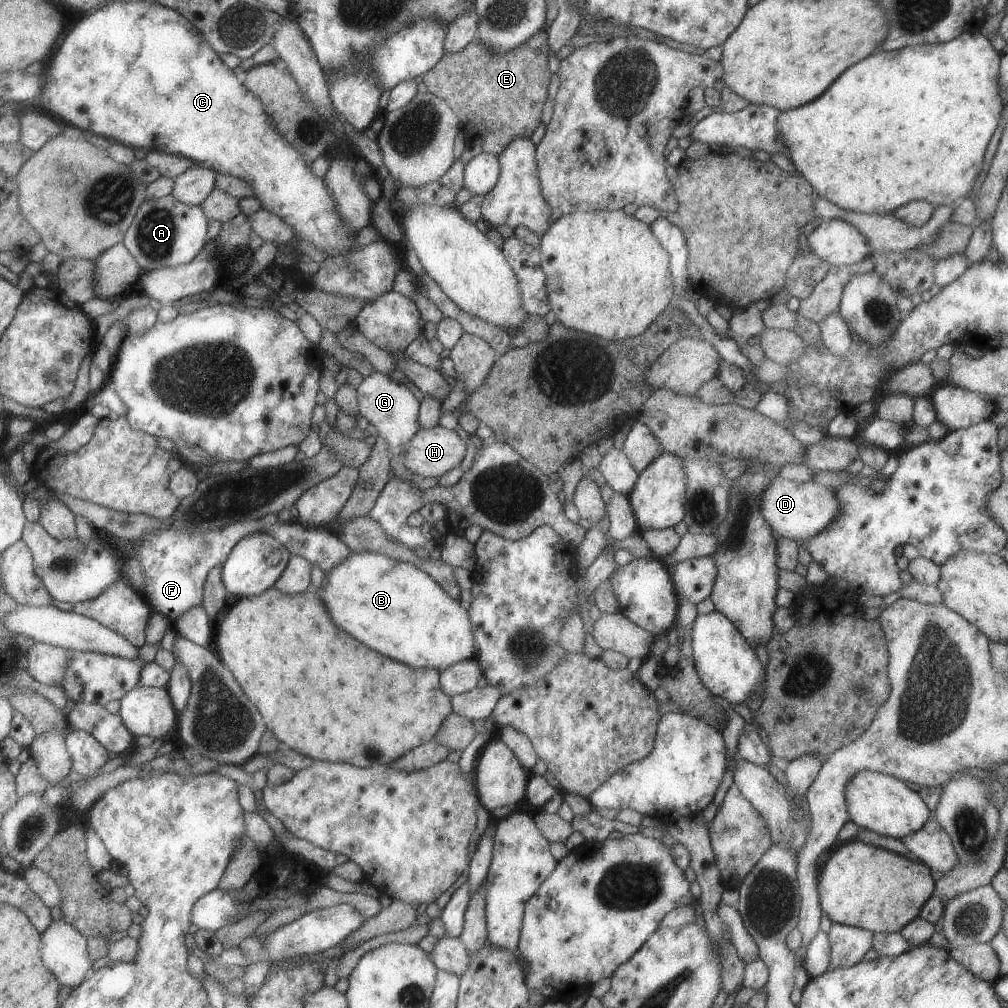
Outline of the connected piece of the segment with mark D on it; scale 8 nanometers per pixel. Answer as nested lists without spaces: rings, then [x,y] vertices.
[[[776,475],[769,488],[761,492],[761,516],[769,524],[773,533],[793,540],[800,545],[803,540],[811,540],[823,528],[829,528],[833,520],[839,516],[839,504],[832,488],[815,482],[793,482]]]

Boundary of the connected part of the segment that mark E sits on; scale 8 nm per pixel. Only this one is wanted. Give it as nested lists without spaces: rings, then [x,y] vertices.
[[[544,30],[535,32],[521,46],[509,52],[491,52],[487,46],[474,39],[459,52],[444,52],[433,68],[422,75],[422,82],[427,87],[427,93],[442,99],[451,108],[466,145],[479,146],[485,153],[498,156],[513,138],[529,139],[540,123],[551,76],[547,68],[548,50],[548,35]]]

